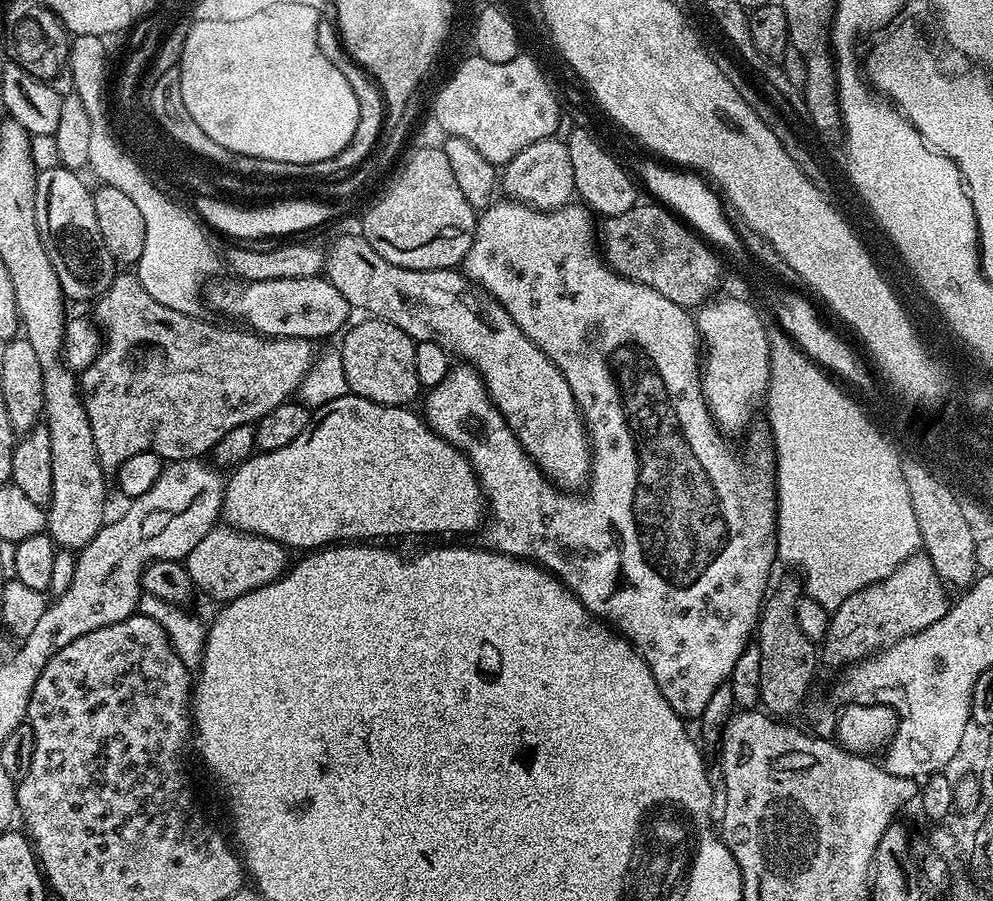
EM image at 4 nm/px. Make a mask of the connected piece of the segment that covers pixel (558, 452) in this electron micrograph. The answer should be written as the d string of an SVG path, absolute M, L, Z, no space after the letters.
M363 235L356 236L340 236L332 245L327 245L326 255L324 258L323 275L334 286L334 290L338 290L338 294L342 294L342 298L346 298L349 309L368 308L367 315L369 317L385 320L394 326L398 326L398 330L402 330L406 335L412 337L413 340L425 340L426 342L438 342L438 346L442 346L457 361L463 362L475 368L480 379L484 381L488 396L492 400L492 406L497 408L502 414L502 418L510 426L510 430L516 435L516 441L524 448L524 452L529 458L536 463L541 474L547 480L551 480L557 488L570 493L583 489L590 479L590 469L592 467L592 453L590 451L590 441L587 431L584 427L584 418L580 414L580 408L576 404L574 394L570 390L570 386L566 382L566 378L554 366L554 362L550 362L550 358L542 350L538 350L538 346L534 346L534 342L528 340L526 334L522 334L522 330L514 322L514 318L510 318L510 314L506 314L506 310L496 301L484 288L478 287L473 280L468 279L463 271L443 268L442 270L410 270L402 266L394 266L394 262L386 262L386 258L382 258L382 254L378 254L378 250L374 250L374 246L370 246L370 242L365 240Z

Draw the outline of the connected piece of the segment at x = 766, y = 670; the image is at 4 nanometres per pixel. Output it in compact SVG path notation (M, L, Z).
M788 578L778 589L767 595L761 605L754 633L759 646L761 669L759 686L761 707L773 717L786 718L796 711L806 696L808 686L818 669L818 652L815 643L806 638L796 622L796 604L802 595L801 583Z

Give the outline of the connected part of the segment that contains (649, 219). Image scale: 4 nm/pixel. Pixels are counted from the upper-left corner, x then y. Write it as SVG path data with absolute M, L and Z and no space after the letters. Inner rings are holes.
M638 202L626 210L626 214L610 216L603 221L604 228L602 224L598 236L602 245L602 259L619 276L658 290L662 298L670 298L670 302L678 306L689 309L699 305L715 293L712 291L720 280L717 253L664 205L649 203Z

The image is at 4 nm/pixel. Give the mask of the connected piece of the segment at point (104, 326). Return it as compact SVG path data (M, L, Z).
M117 274L111 286L94 301L94 308L96 308L94 320L102 333L102 347L98 358L90 362L85 372L79 373L78 387L86 410L86 418L90 418L90 431L94 434L94 450L98 450L98 462L106 470L118 470L122 462L126 462L126 458L134 458L134 454L143 452L158 454L165 462L207 457L213 451L215 444L225 438L230 430L237 429L243 424L256 424L263 416L270 414L274 406L291 401L297 395L300 383L314 366L318 355L317 345L306 338L286 338L285 336L269 338L251 330L245 330L243 327L240 327L242 329L227 328L224 324L211 324L208 320L200 320L199 315L187 316L178 310L170 310L170 306L162 306L162 302L154 302L154 298L150 298L150 294L142 290L142 282L134 274L128 274L128 276Z

